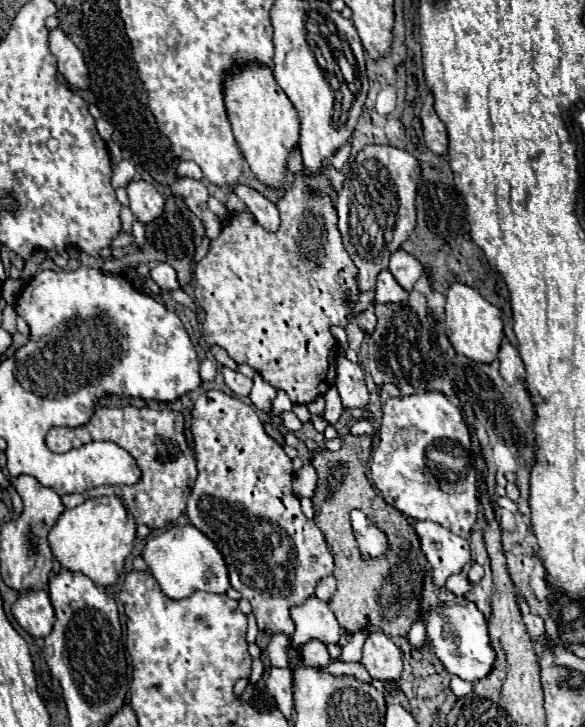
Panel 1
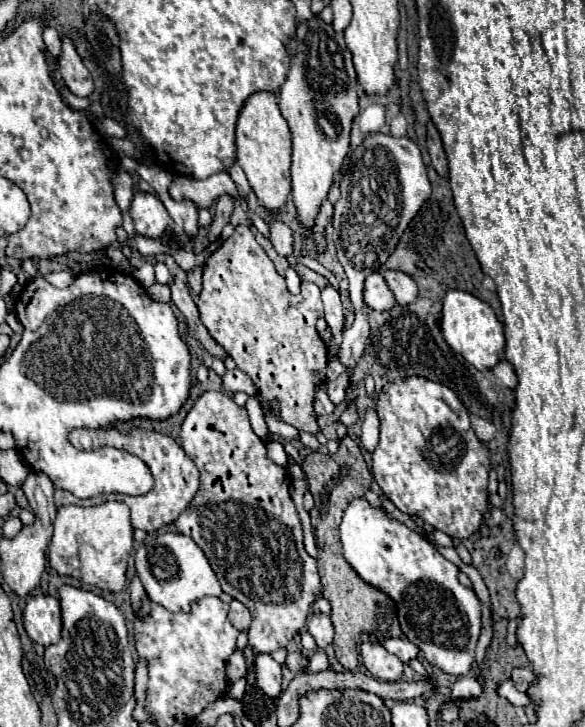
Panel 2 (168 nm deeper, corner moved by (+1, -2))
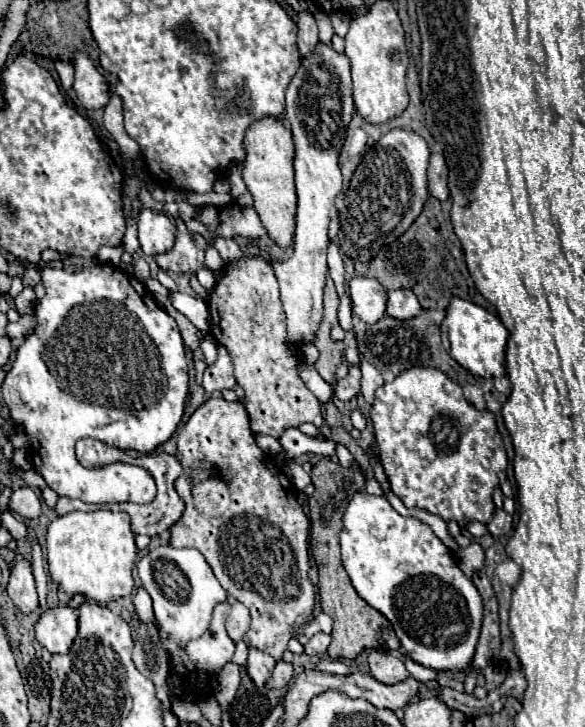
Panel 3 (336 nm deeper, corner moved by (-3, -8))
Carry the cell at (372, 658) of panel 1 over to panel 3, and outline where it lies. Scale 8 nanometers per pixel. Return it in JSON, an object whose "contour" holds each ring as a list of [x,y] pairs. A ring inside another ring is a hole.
{"contour":[[[371,651],[369,667],[371,667],[371,675],[385,685],[395,685],[409,677],[409,671],[405,669],[403,661],[387,651]]]}

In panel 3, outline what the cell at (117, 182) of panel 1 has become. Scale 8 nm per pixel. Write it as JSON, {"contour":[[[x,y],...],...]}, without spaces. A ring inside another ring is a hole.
{"contour":[[[129,217],[127,219],[127,233],[123,237],[123,245],[121,245],[127,253],[135,253],[139,251],[139,241],[137,241],[137,223]]]}

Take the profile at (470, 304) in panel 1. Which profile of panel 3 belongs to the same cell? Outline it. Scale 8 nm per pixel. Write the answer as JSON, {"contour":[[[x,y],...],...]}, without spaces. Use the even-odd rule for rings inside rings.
{"contour":[[[453,297],[447,307],[445,323],[447,323],[447,331],[449,331],[449,343],[451,343],[449,353],[451,353],[451,357],[455,357],[455,361],[459,365],[463,365],[473,375],[479,375],[485,379],[505,375],[505,345],[507,345],[509,331],[505,329],[505,325],[501,323],[501,319],[497,315],[489,313],[487,309],[471,303],[471,301]]]}

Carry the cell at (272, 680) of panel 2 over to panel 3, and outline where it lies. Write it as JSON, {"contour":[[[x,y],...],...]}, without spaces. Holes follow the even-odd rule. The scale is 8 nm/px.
{"contour":[[[249,647],[249,657],[247,657],[247,673],[253,679],[253,683],[263,691],[265,683],[271,675],[271,669],[275,667],[275,659],[255,647]]]}

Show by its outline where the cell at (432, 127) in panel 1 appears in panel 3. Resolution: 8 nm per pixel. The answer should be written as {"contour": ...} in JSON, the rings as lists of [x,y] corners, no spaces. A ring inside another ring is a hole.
{"contour":[[[441,153],[431,155],[431,165],[429,165],[427,177],[429,177],[429,195],[439,201],[447,201],[449,199],[447,165],[445,165],[445,159]]]}

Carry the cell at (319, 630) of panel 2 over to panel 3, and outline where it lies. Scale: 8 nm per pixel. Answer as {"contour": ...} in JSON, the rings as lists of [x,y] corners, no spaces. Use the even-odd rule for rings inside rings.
{"contour":[[[317,633],[317,635],[311,637],[309,643],[305,645],[305,655],[309,655],[309,657],[319,657],[319,655],[323,655],[323,653],[327,651],[329,643],[331,643],[331,635]]]}

